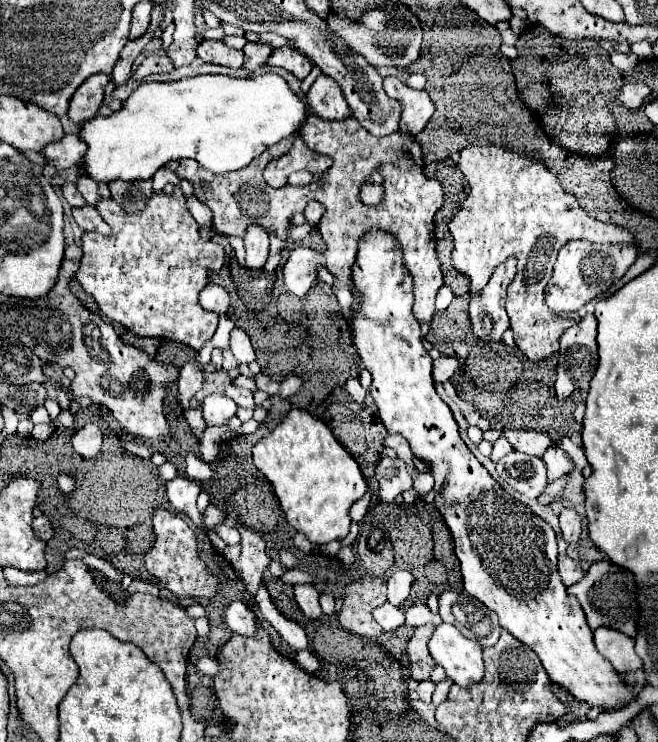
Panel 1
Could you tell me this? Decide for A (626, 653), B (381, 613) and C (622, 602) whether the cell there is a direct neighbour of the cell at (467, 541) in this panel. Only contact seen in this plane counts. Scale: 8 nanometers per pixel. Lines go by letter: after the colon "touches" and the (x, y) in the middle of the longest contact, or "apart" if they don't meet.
A: touches (604, 657)
B: apart
C: touches (581, 608)

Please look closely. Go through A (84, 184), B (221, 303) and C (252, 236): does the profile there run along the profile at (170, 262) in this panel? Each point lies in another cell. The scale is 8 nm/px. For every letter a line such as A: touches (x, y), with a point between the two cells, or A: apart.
A: touches (102, 199)
B: touches (202, 305)
C: apart

